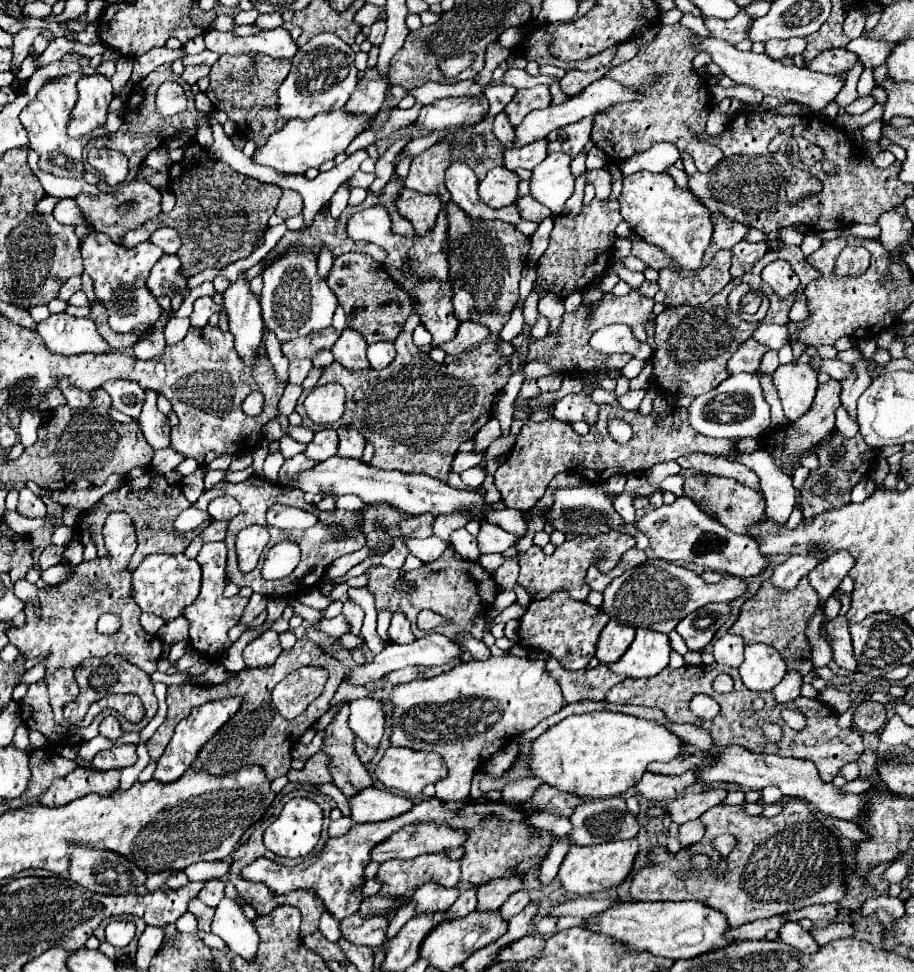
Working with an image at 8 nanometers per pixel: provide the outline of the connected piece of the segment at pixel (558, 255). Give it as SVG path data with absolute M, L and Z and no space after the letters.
M591 200L589 206L583 206L575 218L565 214L555 218L555 226L549 238L549 248L539 258L537 264L537 280L535 288L539 296L551 292L557 298L567 298L575 290L585 290L595 278L603 276L609 268L613 258L613 242L615 242L615 228L621 222L619 214L619 200L599 202Z

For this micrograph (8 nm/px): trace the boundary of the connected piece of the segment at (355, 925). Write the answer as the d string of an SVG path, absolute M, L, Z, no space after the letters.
M357 912L341 922L341 930L343 930L343 936L353 944L379 946L385 942L387 922L383 916L373 916L369 920L365 920Z

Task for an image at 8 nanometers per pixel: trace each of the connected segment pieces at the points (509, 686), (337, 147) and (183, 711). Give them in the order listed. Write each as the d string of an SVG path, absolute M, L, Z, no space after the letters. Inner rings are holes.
M491 656L487 660L471 660L457 664L451 672L429 680L415 680L409 684L399 684L393 690L393 746L405 746L413 750L437 752L443 756L449 776L443 784L435 784L439 800L467 800L471 790L471 778L481 768L481 764L493 756L505 742L531 730L541 720L563 708L561 686L545 670L545 660L539 658L517 658L517 656Z
M339 108L337 112L323 112L313 120L289 120L279 132L271 134L267 144L253 156L257 164L273 166L285 174L305 174L307 168L319 168L323 162L333 160L339 152L345 152L355 136L371 128L375 116L357 116Z
M303 638L303 640L297 640L297 644L295 644L291 650L283 650L271 666L261 666L261 668L243 668L243 670L241 670L239 674L235 674L235 676L233 676L233 680L229 680L227 684L219 684L219 686L199 686L199 684L167 686L167 718L165 718L165 722L159 726L159 730L157 730L157 732L149 738L149 742L147 742L149 756L151 756L151 760L159 760L159 756L163 754L165 746L169 744L169 740L171 740L171 736L173 736L173 732L175 732L175 726L177 726L183 718L187 718L187 716L189 716L189 712L191 712L195 706L201 706L201 704L211 702L211 700L227 698L227 696L241 696L241 698L243 698L241 710L235 714L235 718L231 718L231 720L229 720L229 722L227 722L227 724L225 724L225 726L223 726L223 728L221 728L221 730L219 730L219 732L217 732L217 734L215 734L207 744L205 744L205 748L199 752L197 762L193 764L193 768L205 768L205 770L209 770L209 772L235 772L237 768L241 768L241 766L245 766L245 764L253 764L253 762L257 762L257 764L261 764L261 766L265 768L267 778L269 778L269 780L275 780L275 778L279 778L279 776L283 776L283 774L287 774L287 772L289 772L289 768L291 768L291 748L299 742L299 738L303 736L303 732L305 732L309 726L313 726L313 724L315 724L315 722L317 722L317 720L319 720L319 718L329 710L330 701L344 676L345 672L343 666L335 658L321 650L313 640ZM301 666L325 667L329 672L327 685L319 698L316 699L310 707L308 707L308 711L305 711L304 716L307 717L308 720L285 720L283 716L279 716L279 712L275 710L275 706L273 706L273 702L271 702L271 690L273 690L273 688L275 688L275 686L277 686L277 684L279 684L287 674L291 674L293 670L297 670L297 668L301 668Z

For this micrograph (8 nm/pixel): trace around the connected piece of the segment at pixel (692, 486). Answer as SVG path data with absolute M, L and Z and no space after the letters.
M699 474L685 480L685 496L699 502L703 508L711 510L711 516L719 520L723 526L727 526L733 532L749 534L749 528L753 524L761 522L761 516L765 516L765 496L757 490L751 490L743 486L741 482L733 478L721 478L721 476L709 476Z

